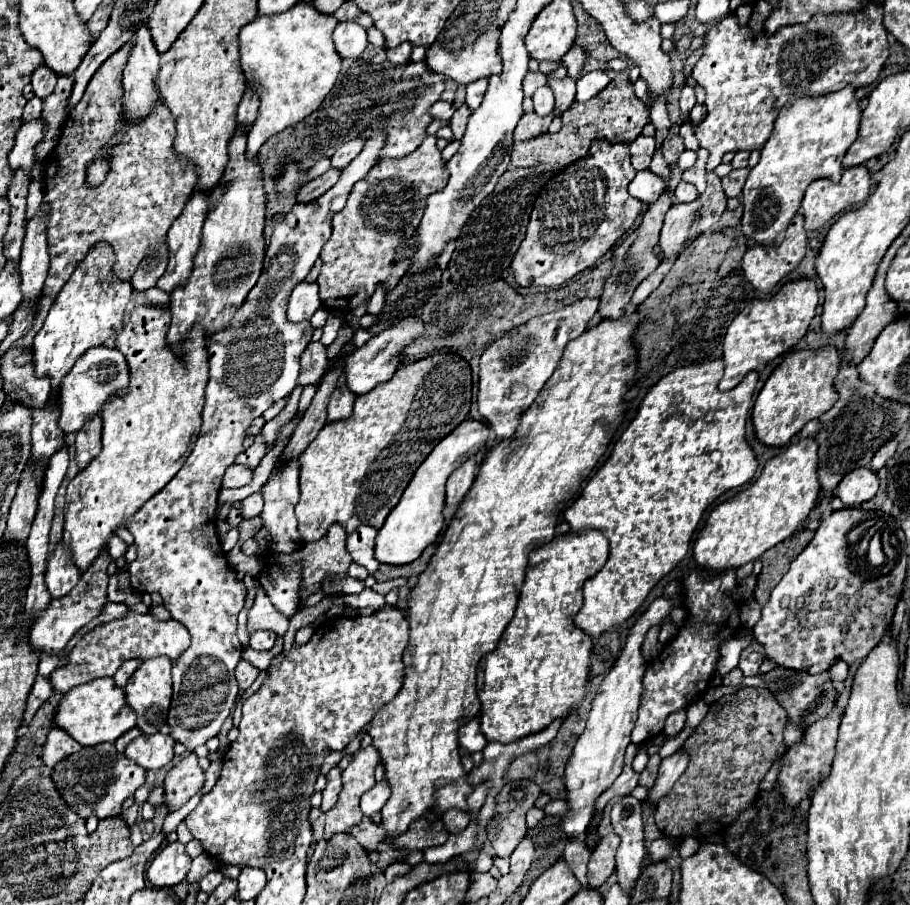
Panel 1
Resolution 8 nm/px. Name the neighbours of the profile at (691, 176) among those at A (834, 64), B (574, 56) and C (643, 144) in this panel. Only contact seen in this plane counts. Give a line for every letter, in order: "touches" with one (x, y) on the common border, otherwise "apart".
A: touches (707, 157)
B: apart
C: apart

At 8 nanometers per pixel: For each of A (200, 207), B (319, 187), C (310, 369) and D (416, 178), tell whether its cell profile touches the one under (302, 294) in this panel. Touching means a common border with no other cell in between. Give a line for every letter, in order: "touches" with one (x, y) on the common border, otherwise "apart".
A: apart
B: apart
C: apart
D: touches (318, 293)

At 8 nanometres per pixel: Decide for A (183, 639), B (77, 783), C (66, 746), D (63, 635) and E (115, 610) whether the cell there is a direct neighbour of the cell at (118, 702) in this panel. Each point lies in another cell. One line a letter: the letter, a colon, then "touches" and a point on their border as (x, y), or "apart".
A: touches (87, 682)
B: touches (99, 743)
C: touches (69, 734)
D: apart
E: apart

